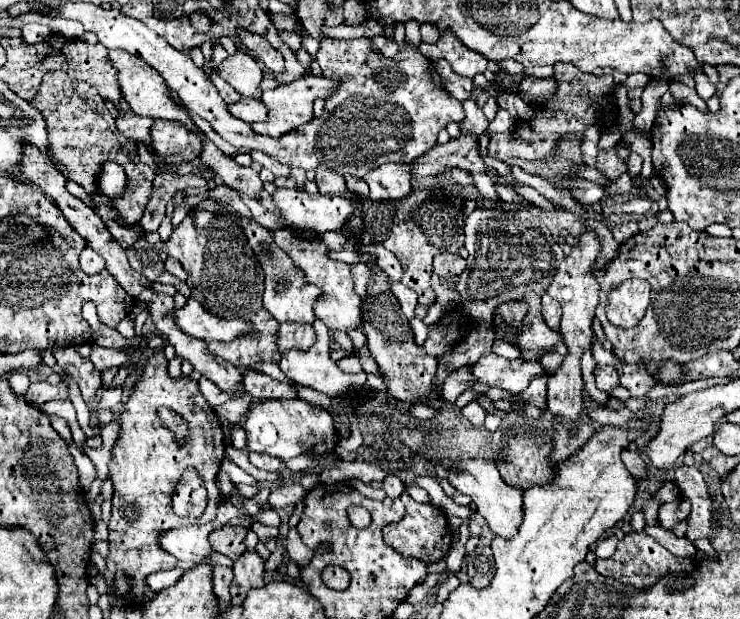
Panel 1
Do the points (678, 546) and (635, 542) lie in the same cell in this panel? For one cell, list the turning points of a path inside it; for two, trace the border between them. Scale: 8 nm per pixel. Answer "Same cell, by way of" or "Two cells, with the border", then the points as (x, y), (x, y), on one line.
Two cells, with the border (644, 531), (648, 536), (657, 540), (666, 550), (674, 554), (674, 556), (694, 558)

